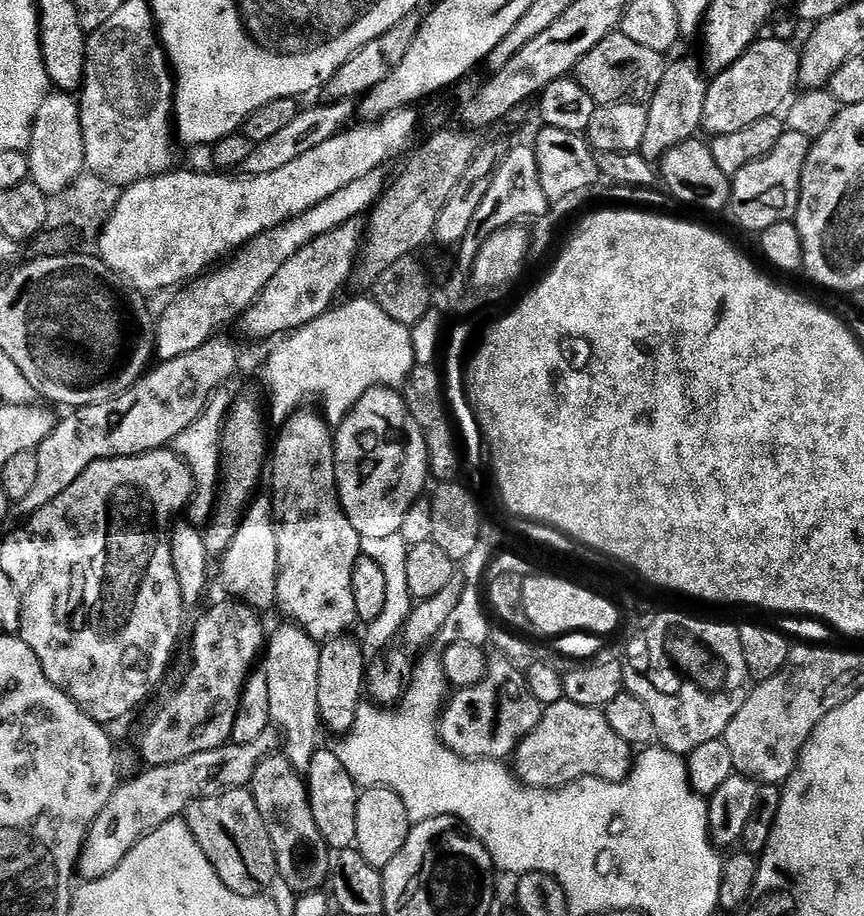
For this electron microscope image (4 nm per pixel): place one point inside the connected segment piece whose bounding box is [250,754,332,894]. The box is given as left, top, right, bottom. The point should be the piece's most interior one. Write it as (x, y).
(303, 859)

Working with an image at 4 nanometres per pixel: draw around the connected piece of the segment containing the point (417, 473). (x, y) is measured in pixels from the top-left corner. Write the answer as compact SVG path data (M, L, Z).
M371 388L334 432L336 446L336 485L340 501L350 526L358 530L360 538L390 538L399 533L406 518L406 510L425 495L424 483L429 483L428 447L426 438L414 422L403 395L395 388Z

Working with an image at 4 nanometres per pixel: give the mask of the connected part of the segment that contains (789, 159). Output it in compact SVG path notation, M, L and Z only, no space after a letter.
M785 130L770 154L766 154L755 164L747 164L742 170L738 170L736 176L731 177L730 212L736 215L736 220L742 227L749 228L753 234L759 234L778 222L795 221L800 205L802 174L813 143L814 140L806 134Z

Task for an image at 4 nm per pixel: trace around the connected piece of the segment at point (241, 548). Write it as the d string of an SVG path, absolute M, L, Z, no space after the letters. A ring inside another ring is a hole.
M257 499L249 507L243 523L228 551L222 557L224 566L220 570L220 580L229 597L249 604L251 608L265 610L276 604L276 563L278 550L272 525L272 505L267 499Z

